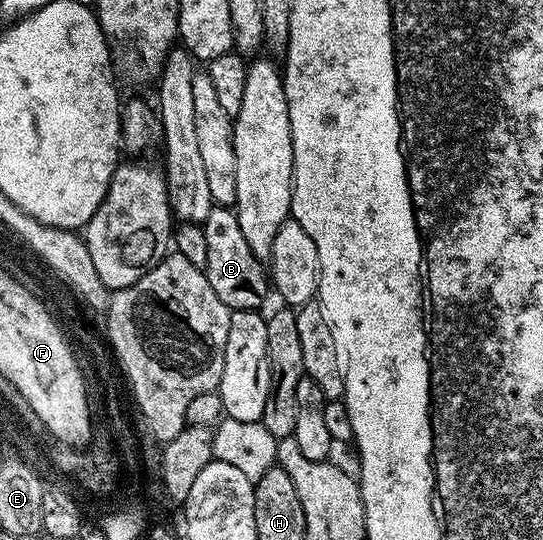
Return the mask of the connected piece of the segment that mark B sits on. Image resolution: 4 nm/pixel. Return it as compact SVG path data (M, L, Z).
M212 206L209 217L201 224L208 249L207 280L213 285L213 293L232 311L259 311L269 295L269 275L264 264L249 249L249 241L237 225L237 217L231 207Z

